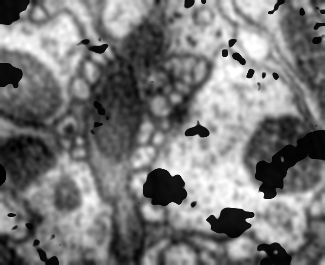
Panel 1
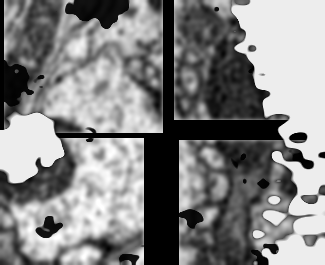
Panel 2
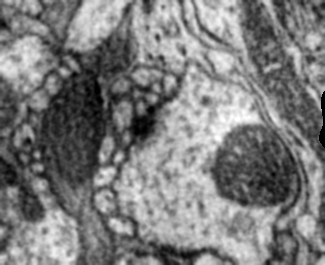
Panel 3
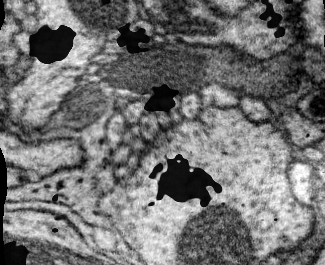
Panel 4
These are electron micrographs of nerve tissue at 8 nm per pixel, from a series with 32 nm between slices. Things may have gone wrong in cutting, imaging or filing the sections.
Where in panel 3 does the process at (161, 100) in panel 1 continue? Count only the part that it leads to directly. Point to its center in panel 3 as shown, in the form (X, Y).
(122, 114)

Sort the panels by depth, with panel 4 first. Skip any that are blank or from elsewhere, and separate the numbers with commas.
4, 2, 3, 1

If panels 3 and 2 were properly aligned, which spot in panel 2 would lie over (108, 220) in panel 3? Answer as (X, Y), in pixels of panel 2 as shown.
(218, 206)

